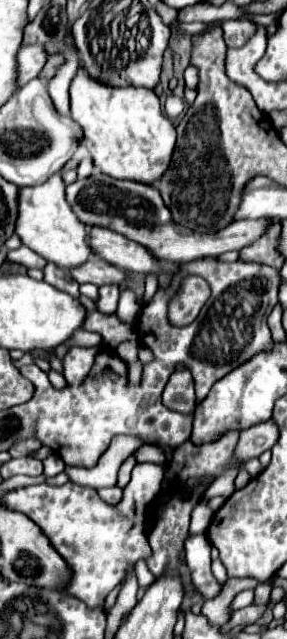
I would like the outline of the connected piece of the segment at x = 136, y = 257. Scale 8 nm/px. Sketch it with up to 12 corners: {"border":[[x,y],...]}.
{"border":[[88,228],[90,250],[130,272],[160,272],[142,246],[122,234]]}

